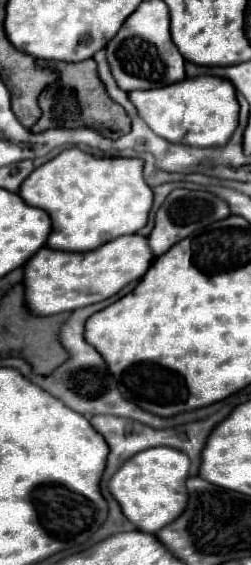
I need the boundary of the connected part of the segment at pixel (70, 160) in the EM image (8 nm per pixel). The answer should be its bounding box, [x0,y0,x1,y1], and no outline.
[20,147,154,253]

